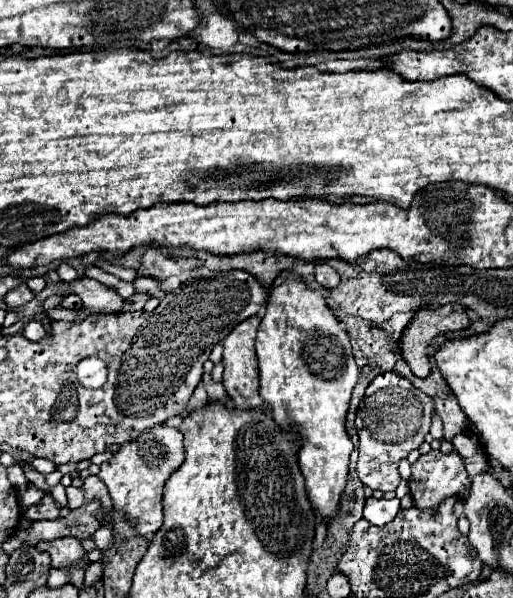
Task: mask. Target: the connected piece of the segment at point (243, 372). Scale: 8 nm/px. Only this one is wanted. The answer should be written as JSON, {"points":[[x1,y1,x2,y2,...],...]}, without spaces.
{"points":[[251,316,251,318,239,322,239,326,235,326,235,330,231,330,231,334,223,340,223,366,225,366,223,386,239,410,251,410,251,408,263,406,263,402,257,394,259,376,257,376,257,358,255,358,255,346,253,346,259,322,261,322,259,316]]}

